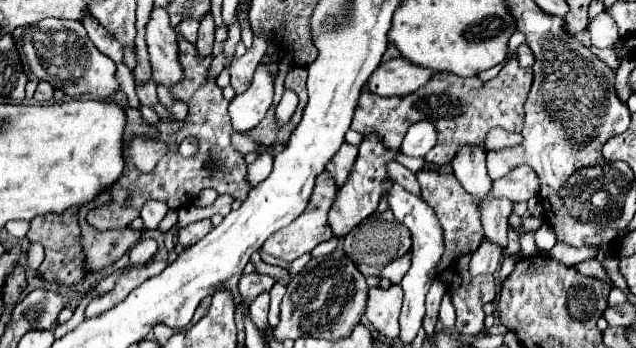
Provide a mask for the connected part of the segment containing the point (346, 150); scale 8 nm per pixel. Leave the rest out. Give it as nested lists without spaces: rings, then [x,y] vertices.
[[[343,143],[341,149],[337,151],[337,155],[329,161],[327,171],[335,177],[337,187],[341,187],[345,183],[345,177],[349,175],[349,169],[353,167],[355,159],[357,159],[357,147],[349,145],[349,143]]]

